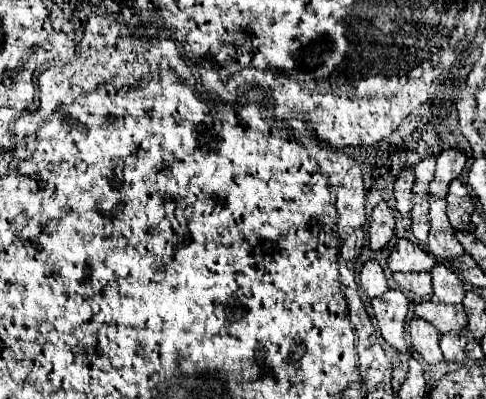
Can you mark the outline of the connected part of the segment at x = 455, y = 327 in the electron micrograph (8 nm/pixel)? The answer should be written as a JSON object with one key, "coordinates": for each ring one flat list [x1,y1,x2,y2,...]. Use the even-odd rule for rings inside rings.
{"coordinates":[[427,299,415,305,415,315,419,319,429,321,439,335,445,333,455,333,467,327,467,315,463,305,447,305,435,299]]}

